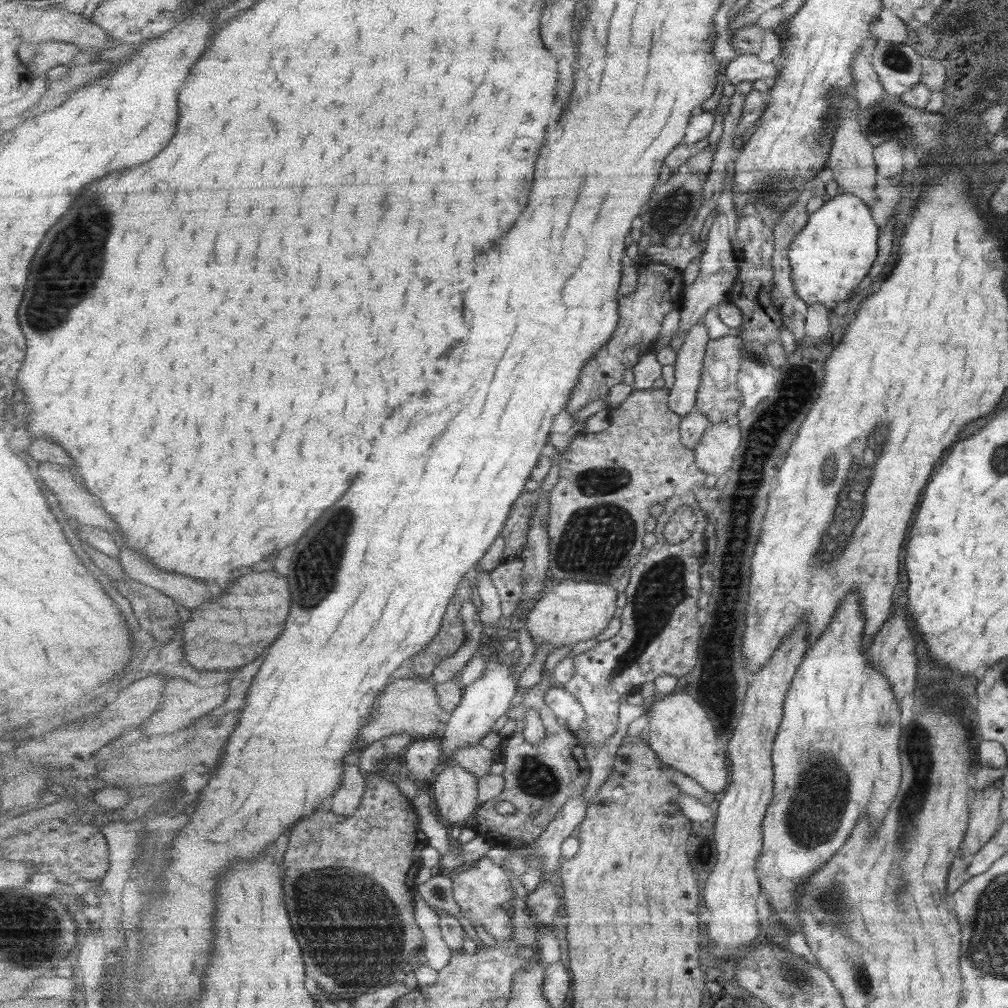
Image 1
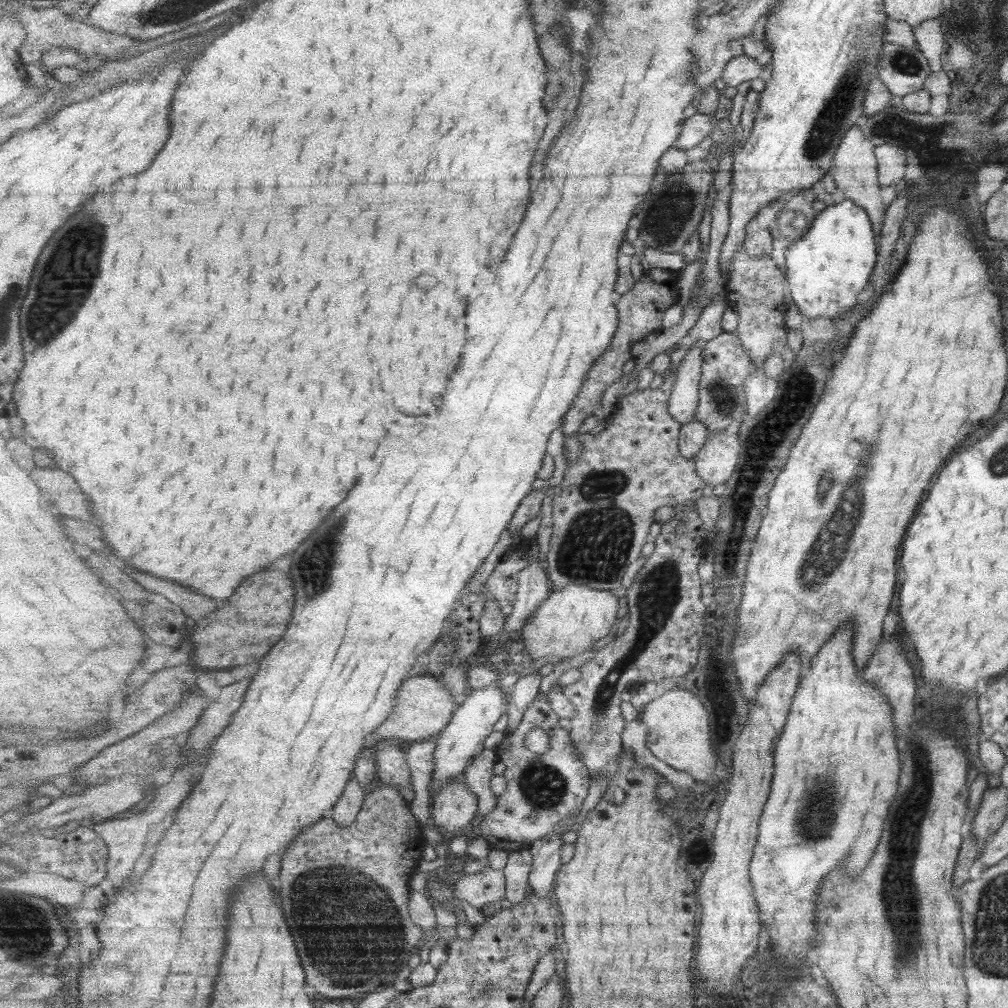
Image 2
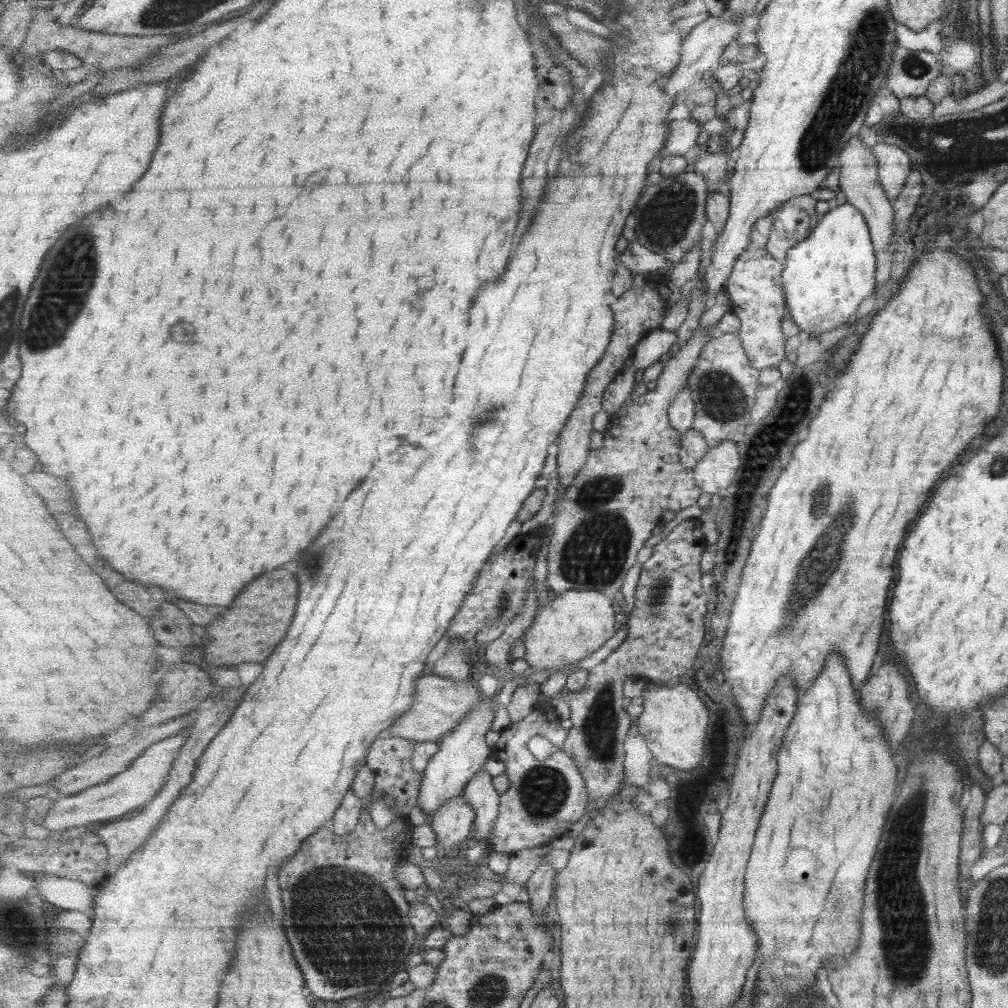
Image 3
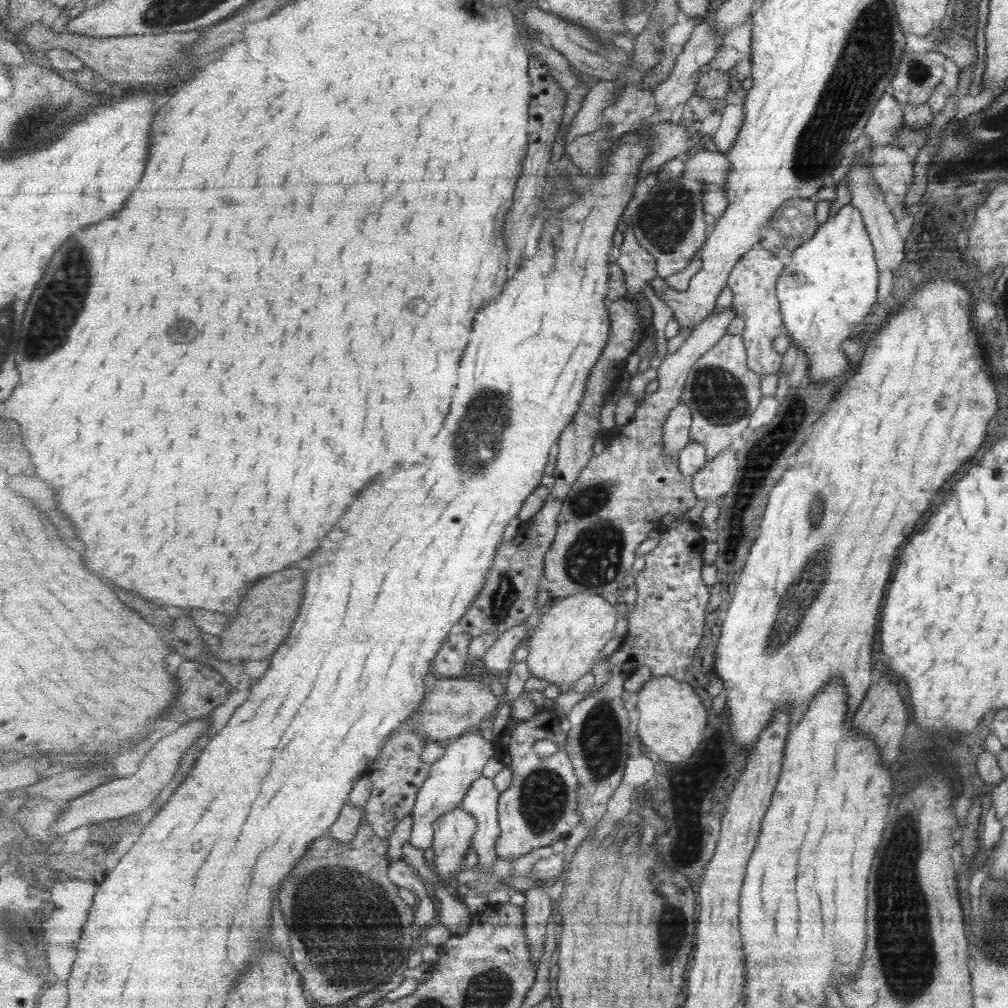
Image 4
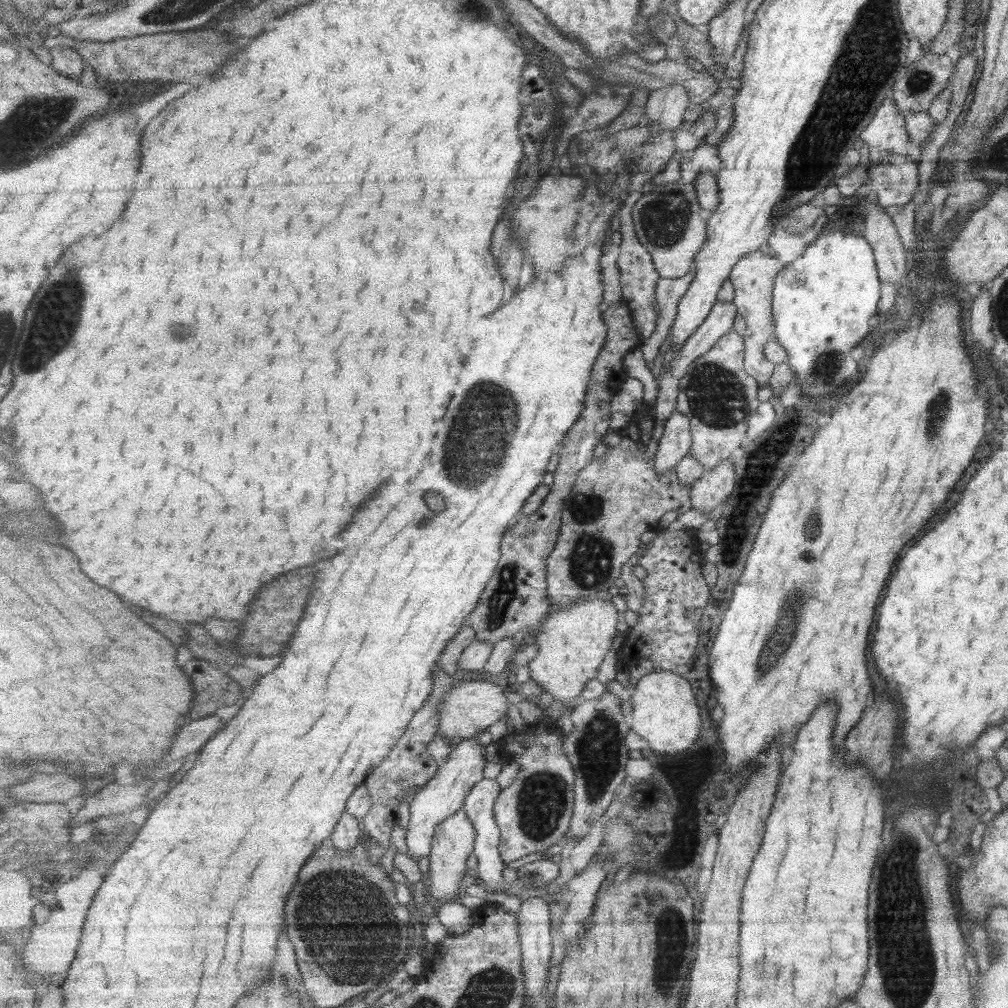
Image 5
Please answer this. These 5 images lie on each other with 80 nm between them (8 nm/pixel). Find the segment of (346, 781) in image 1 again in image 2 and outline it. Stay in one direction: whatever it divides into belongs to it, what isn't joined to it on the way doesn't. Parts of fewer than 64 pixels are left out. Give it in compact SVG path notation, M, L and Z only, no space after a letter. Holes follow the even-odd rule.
M352 777L344 790L343 796L331 810L332 817L341 826L351 826L361 812L367 791L367 788L361 786L360 782L355 777Z

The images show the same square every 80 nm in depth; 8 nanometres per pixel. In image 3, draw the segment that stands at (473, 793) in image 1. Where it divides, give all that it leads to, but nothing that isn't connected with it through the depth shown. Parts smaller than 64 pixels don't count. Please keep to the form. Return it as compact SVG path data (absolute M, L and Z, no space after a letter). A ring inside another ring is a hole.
M462 793L450 798L431 818L441 856L455 855L455 846L464 844L476 821L475 809Z

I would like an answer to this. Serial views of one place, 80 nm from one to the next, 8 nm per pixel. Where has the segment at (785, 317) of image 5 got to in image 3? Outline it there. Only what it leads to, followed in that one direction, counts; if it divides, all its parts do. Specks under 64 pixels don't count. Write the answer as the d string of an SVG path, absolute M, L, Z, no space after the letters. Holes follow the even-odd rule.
M845 202L833 205L823 214L808 236L793 245L786 252L785 264L781 271L781 286L789 318L799 330L820 336L841 328L841 324L849 322L849 318L857 312L857 306L864 298L873 293L875 281L875 250L870 241L870 234L861 213L853 205Z

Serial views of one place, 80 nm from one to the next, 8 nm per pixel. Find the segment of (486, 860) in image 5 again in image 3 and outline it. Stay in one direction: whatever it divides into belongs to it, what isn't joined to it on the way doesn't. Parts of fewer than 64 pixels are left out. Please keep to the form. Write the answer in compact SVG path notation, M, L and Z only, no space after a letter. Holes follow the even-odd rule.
M481 769L465 786L464 796L475 809L478 843L488 844L487 837L494 829L494 824L500 813L500 795L495 788L494 776Z

